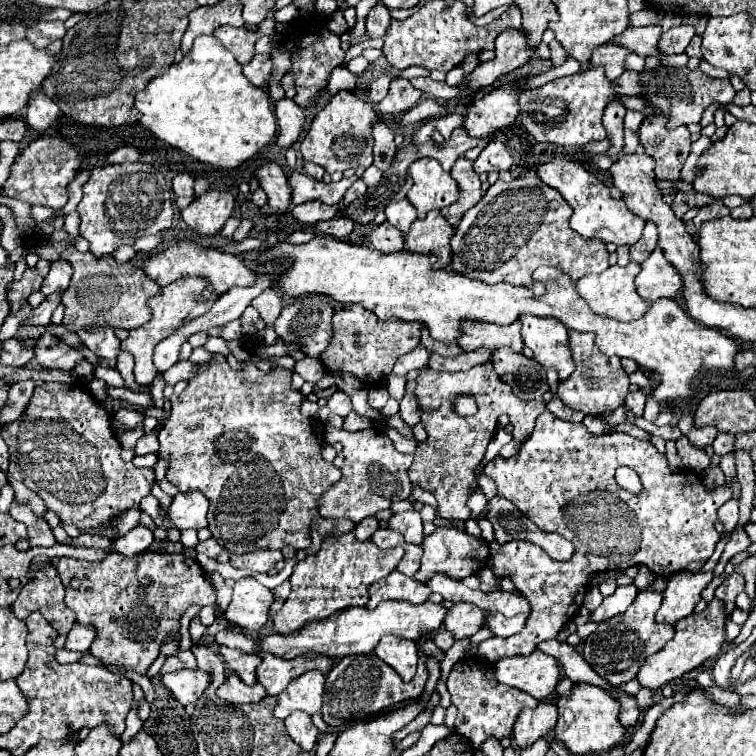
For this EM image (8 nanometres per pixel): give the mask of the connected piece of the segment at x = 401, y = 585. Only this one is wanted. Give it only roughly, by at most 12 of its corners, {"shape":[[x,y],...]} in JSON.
{"shape":[[395,570],[369,586],[367,608],[383,600],[423,604],[431,590]]}

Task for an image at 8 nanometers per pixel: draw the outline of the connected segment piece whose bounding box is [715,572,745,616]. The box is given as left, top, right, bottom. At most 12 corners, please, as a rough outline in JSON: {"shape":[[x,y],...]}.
{"shape":[[733,572],[715,590],[727,610],[727,616],[737,608],[735,598],[743,592],[745,580]]}

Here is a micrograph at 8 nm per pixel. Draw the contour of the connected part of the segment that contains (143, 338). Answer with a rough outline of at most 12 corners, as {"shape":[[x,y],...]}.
{"shape":[[179,278],[149,298],[151,320],[129,332],[137,384],[157,376],[153,348],[203,316],[203,278]]}

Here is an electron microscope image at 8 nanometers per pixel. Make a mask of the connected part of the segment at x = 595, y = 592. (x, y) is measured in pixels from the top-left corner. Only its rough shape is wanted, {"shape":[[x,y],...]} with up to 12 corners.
{"shape":[[599,588],[587,590],[583,607],[593,612],[603,602]]}

